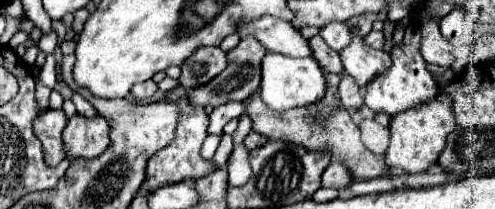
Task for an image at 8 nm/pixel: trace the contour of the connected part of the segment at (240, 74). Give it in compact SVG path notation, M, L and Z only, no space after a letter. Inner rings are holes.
M247 35L245 39L241 39L241 43L235 49L231 49L227 53L227 59L229 59L227 69L221 75L217 75L213 79L213 83L207 83L207 85L203 85L199 89L191 89L189 91L189 101L193 105L199 105L199 107L207 107L207 105L219 107L221 103L235 101L235 99L241 101L241 99L249 97L261 85L261 59L265 57L265 53L267 53L265 47L257 39L253 39L251 35Z

